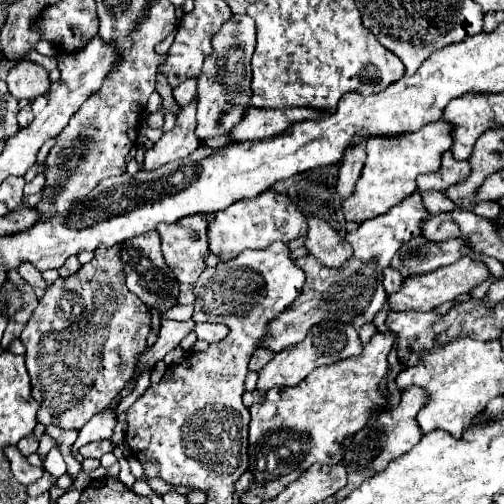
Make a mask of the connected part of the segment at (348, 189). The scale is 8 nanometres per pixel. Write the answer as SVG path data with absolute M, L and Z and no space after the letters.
M364 138L364 142L360 142L360 146L348 146L348 150L344 152L338 182L336 182L336 190L342 200L352 194L354 184L360 176L360 170L364 166L364 158L366 158L366 142L368 142L368 138Z

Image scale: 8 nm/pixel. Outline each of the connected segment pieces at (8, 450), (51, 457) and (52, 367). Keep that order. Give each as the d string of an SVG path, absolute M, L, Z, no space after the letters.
M6 446L6 448L2 448L2 452L4 452L4 456L10 460L14 478L16 478L18 482L22 482L22 484L28 486L28 484L36 482L36 480L44 474L44 468L42 468L42 466L32 466L32 464L28 462L28 458L26 458L16 446Z
M56 447L52 448L52 450L47 454L44 461L44 468L46 468L45 470L55 479L67 472L67 465L64 462L60 451Z
M98 246L96 248L96 254L94 258L84 264L76 274L68 276L68 278L58 278L52 286L46 288L46 294L40 298L36 310L32 312L26 328L22 330L22 344L26 346L26 368L28 368L28 374L32 378L32 398L36 402L40 402L40 410L38 410L38 422L42 424L54 424L62 430L70 430L70 428L76 428L80 430L90 418L92 414L98 414L104 406L108 406L112 402L112 398L116 398L120 394L120 390L126 386L126 382L132 378L132 370L136 368L136 354L140 354L140 350L146 350L148 348L148 336L152 332L152 314L148 310L148 306L144 306L144 302L140 302L140 298L136 298L136 294L132 294L126 286L124 286L124 262L120 258L120 250L122 246Z

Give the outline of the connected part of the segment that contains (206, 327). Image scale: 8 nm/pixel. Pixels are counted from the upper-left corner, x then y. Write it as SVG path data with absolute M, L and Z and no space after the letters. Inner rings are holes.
M197 323L196 336L204 342L218 342L228 334L228 328L221 323Z

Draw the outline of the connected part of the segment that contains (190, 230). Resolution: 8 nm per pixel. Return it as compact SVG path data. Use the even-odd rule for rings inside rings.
M206 214L182 218L176 224L160 224L156 230L162 238L162 252L180 282L194 284L204 272L204 258L208 256Z

